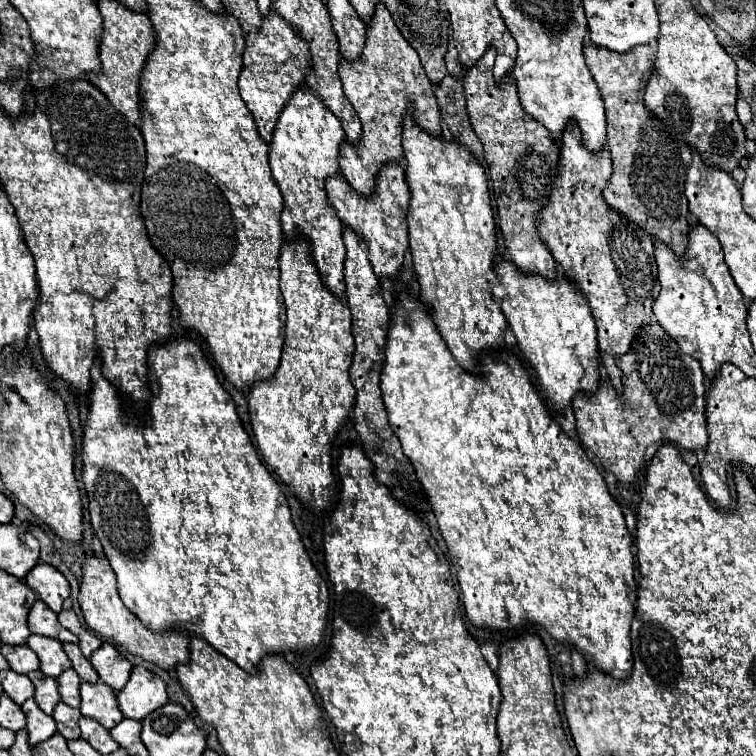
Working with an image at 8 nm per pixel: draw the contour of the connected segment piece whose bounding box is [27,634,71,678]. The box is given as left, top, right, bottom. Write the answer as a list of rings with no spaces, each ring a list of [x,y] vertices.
[[[31,634],[27,640],[27,646],[39,656],[41,662],[41,672],[45,676],[57,678],[63,670],[67,670],[71,666],[67,654],[63,652],[63,646],[59,640],[55,638],[47,638],[47,636],[39,636],[39,634]]]

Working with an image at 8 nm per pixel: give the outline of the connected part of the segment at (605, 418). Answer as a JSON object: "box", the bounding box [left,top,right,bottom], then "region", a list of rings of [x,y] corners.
{"box":[573,320,707,488],"region":[[[657,320],[639,332],[631,350],[617,358],[617,366],[623,370],[623,396],[613,390],[601,368],[601,386],[597,394],[575,396],[573,410],[581,446],[601,462],[603,470],[613,472],[615,478],[629,488],[637,480],[651,444],[673,444],[689,452],[707,448],[705,376],[701,364],[683,354]]]}

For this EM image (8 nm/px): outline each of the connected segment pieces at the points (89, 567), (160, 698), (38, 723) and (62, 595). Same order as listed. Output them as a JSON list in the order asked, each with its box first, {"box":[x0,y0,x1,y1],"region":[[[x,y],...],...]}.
[{"box":[79,556,189,672],"region":[[[91,556],[83,564],[83,580],[81,580],[81,592],[79,592],[81,610],[85,616],[85,622],[91,630],[95,630],[103,640],[117,644],[125,648],[129,654],[139,656],[147,662],[153,662],[155,666],[171,672],[179,664],[189,664],[189,638],[181,632],[165,632],[155,634],[147,630],[121,602],[115,586],[115,574],[107,560],[101,560],[97,556]]]},{"box":[117,666,167,720],"region":[[[135,666],[129,682],[117,692],[117,704],[125,718],[143,720],[149,712],[167,704],[165,682],[157,674]]]},{"box":[21,698,55,746],"region":[[[29,698],[21,710],[27,716],[27,734],[29,734],[29,746],[35,746],[43,740],[47,740],[55,732],[55,722],[49,714],[45,714],[33,698]]]},{"box":[25,564,69,612],"region":[[[37,564],[25,578],[25,584],[29,588],[33,588],[37,592],[37,596],[53,610],[53,612],[61,612],[63,608],[63,600],[69,598],[69,582],[65,580],[65,576],[49,566],[49,564]]]}]

